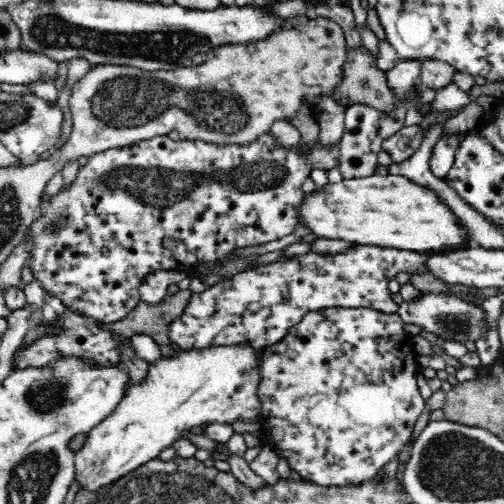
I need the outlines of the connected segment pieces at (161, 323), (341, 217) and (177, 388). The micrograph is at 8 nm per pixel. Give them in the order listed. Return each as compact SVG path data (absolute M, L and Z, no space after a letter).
M179 290L172 295L167 294L158 304L148 304L142 300L122 320L111 323L100 323L99 328L122 337L135 334L147 334L158 344L170 344L169 326L173 320L180 318L184 312L192 290Z
M382 171L366 178L342 180L305 194L299 214L322 239L340 239L386 249L435 254L473 246L472 235L454 209L434 189L418 184L406 176Z
M243 342L240 344L222 345L222 346L209 346L201 349L182 349L177 347L172 356L160 357L154 362L149 362L147 373L136 382L132 382L128 388L128 393L120 401L114 412L100 422L98 426L87 433L86 441L82 445L82 449L75 453L75 464L77 471L77 478L79 487L86 487L87 490L96 491L110 482L114 482L117 478L130 473L132 470L138 469L140 466L146 465L146 462L154 461L165 448L174 446L178 440L181 440L185 435L200 434L206 427L212 424L232 425L236 424L238 420L242 422L250 422L250 424L257 424L262 417L262 399L258 394L260 385L262 384L262 362L265 360L265 350L258 349L251 342Z

